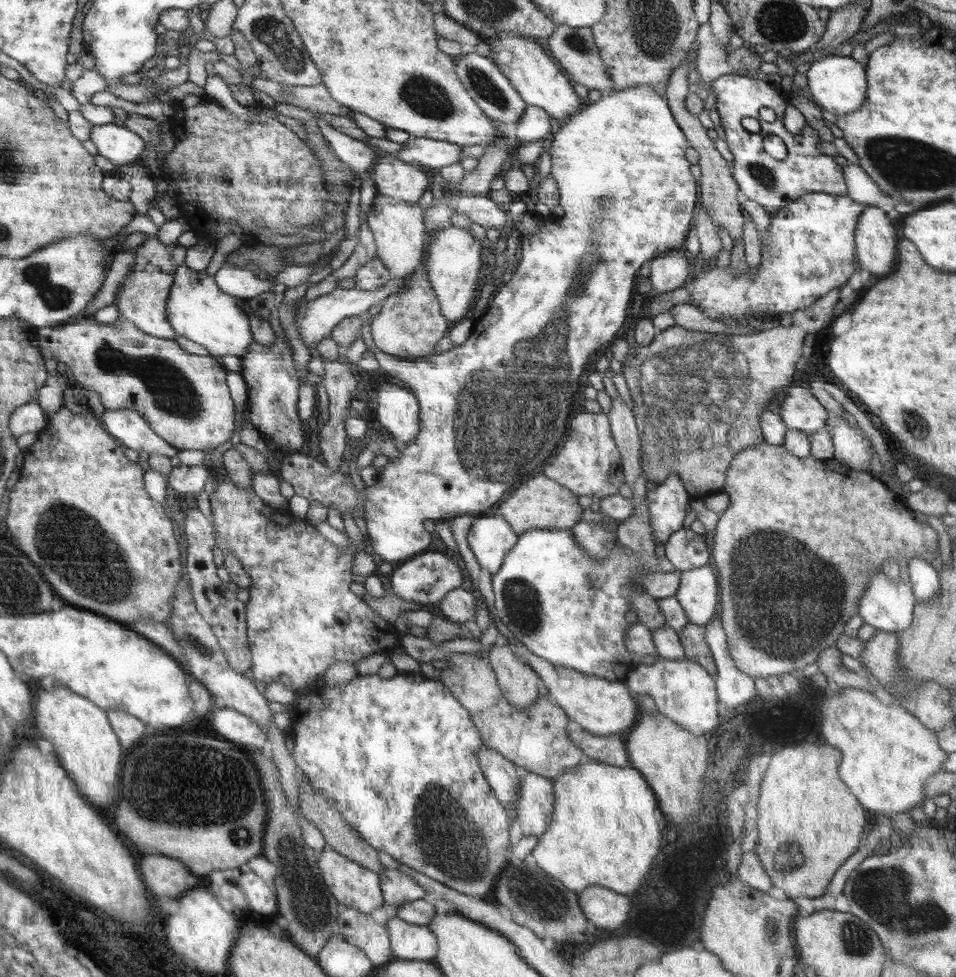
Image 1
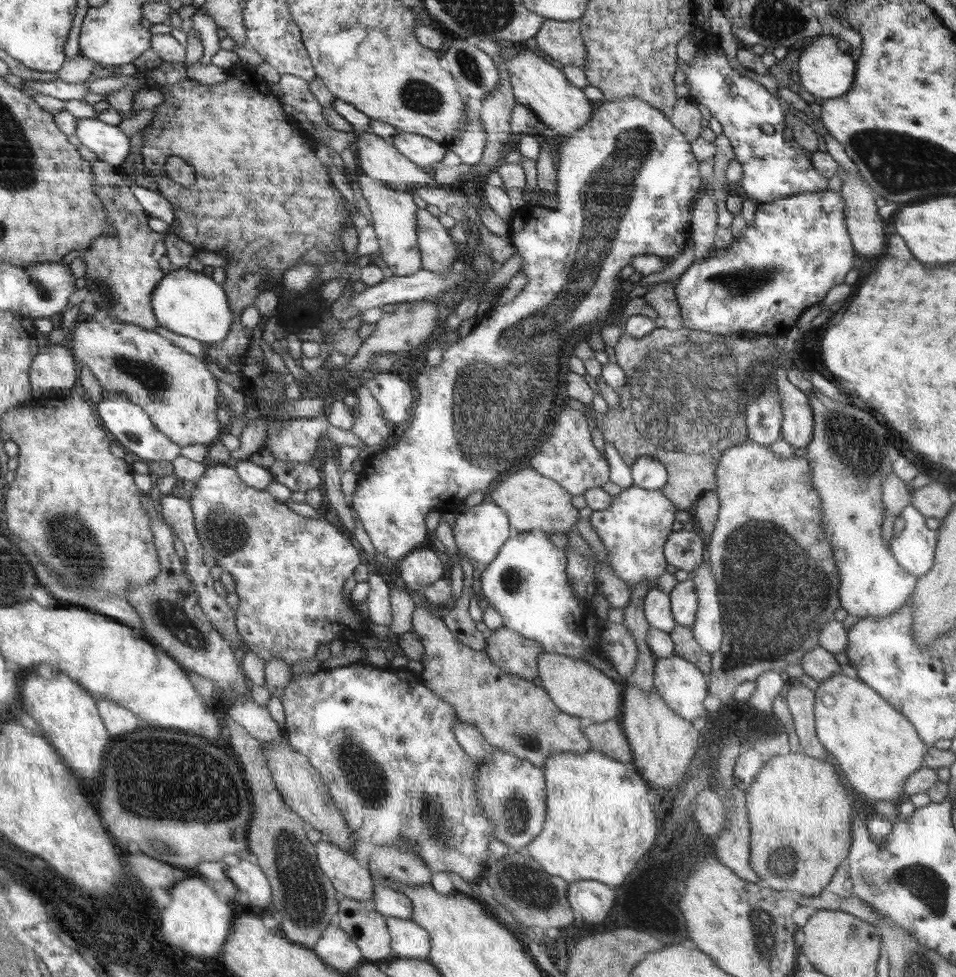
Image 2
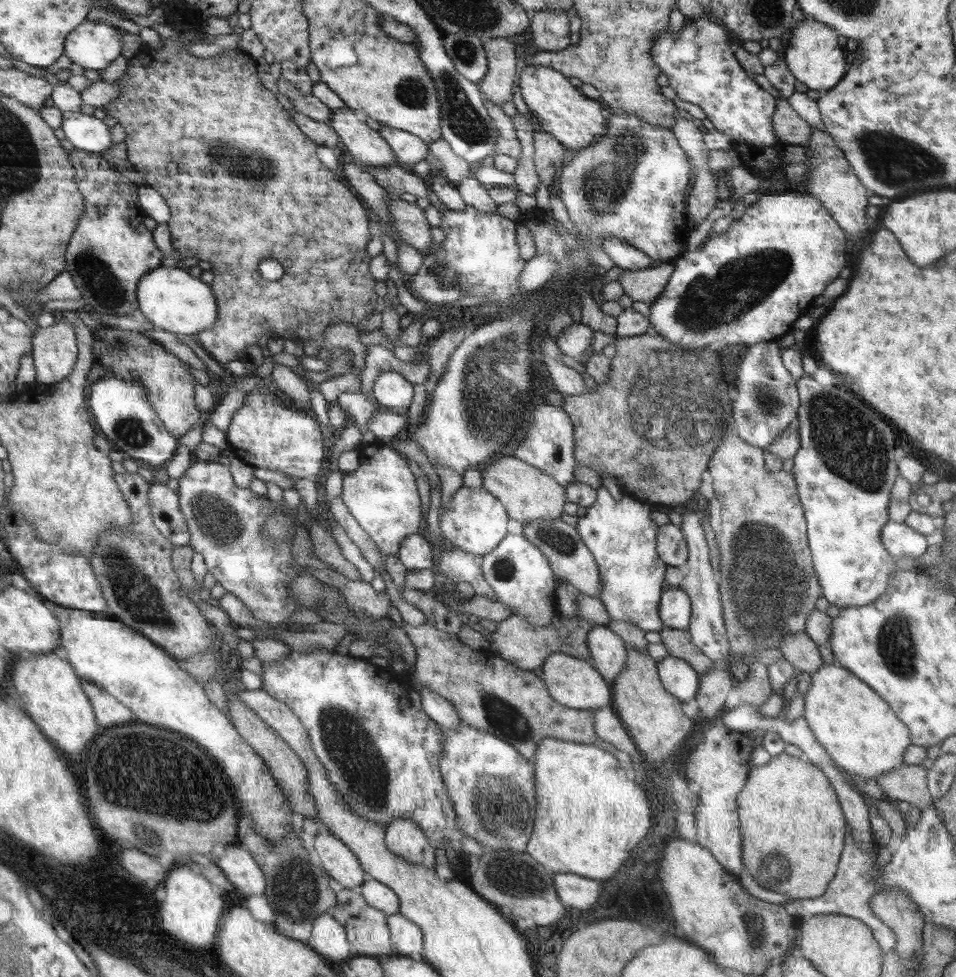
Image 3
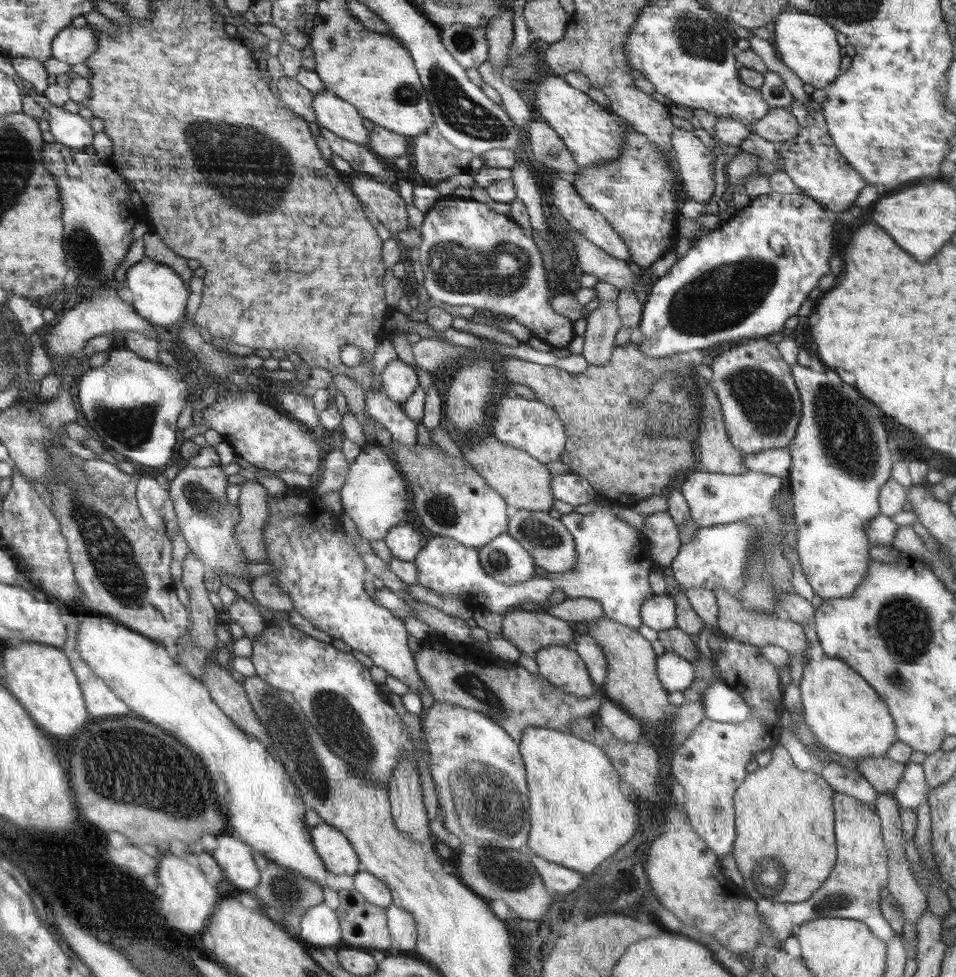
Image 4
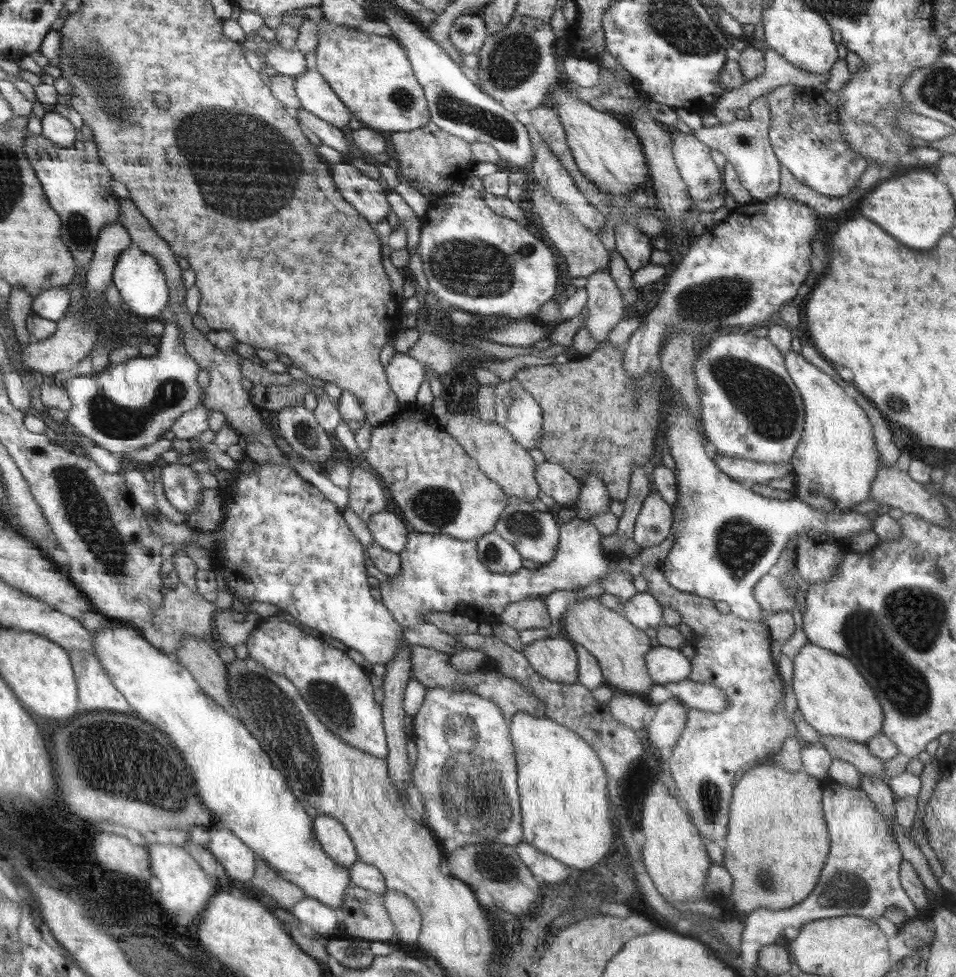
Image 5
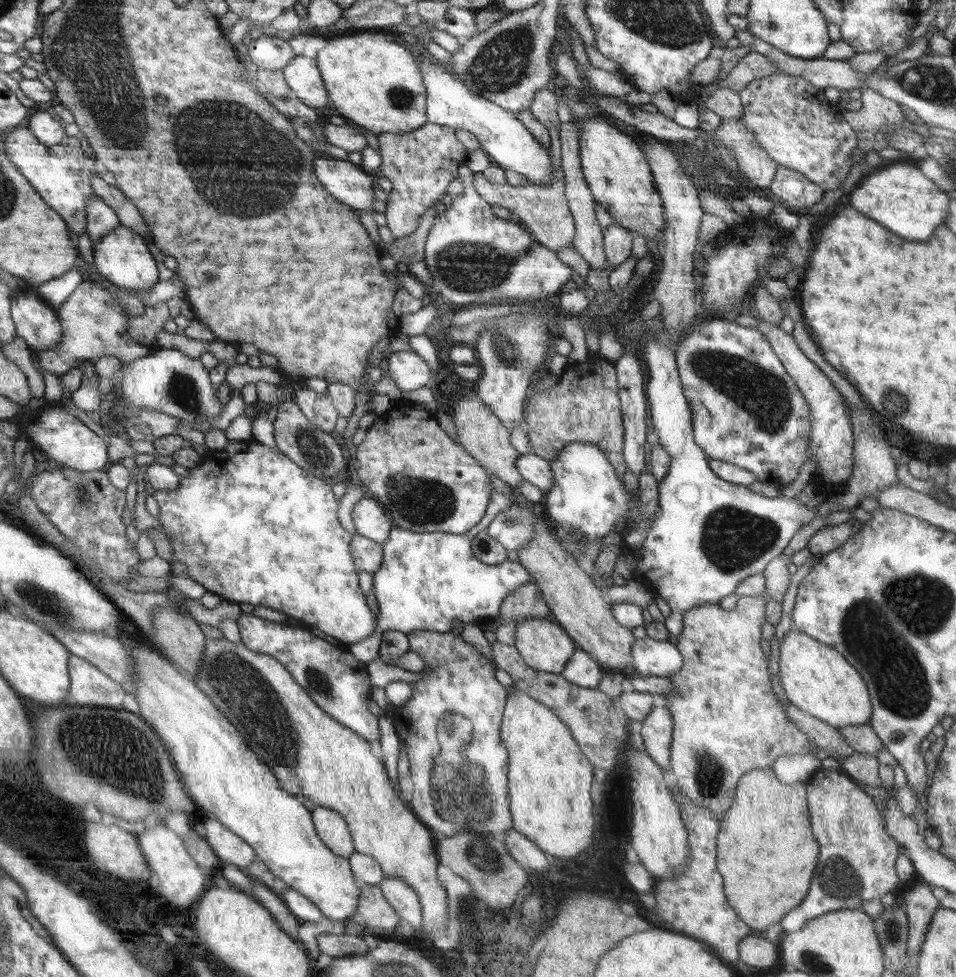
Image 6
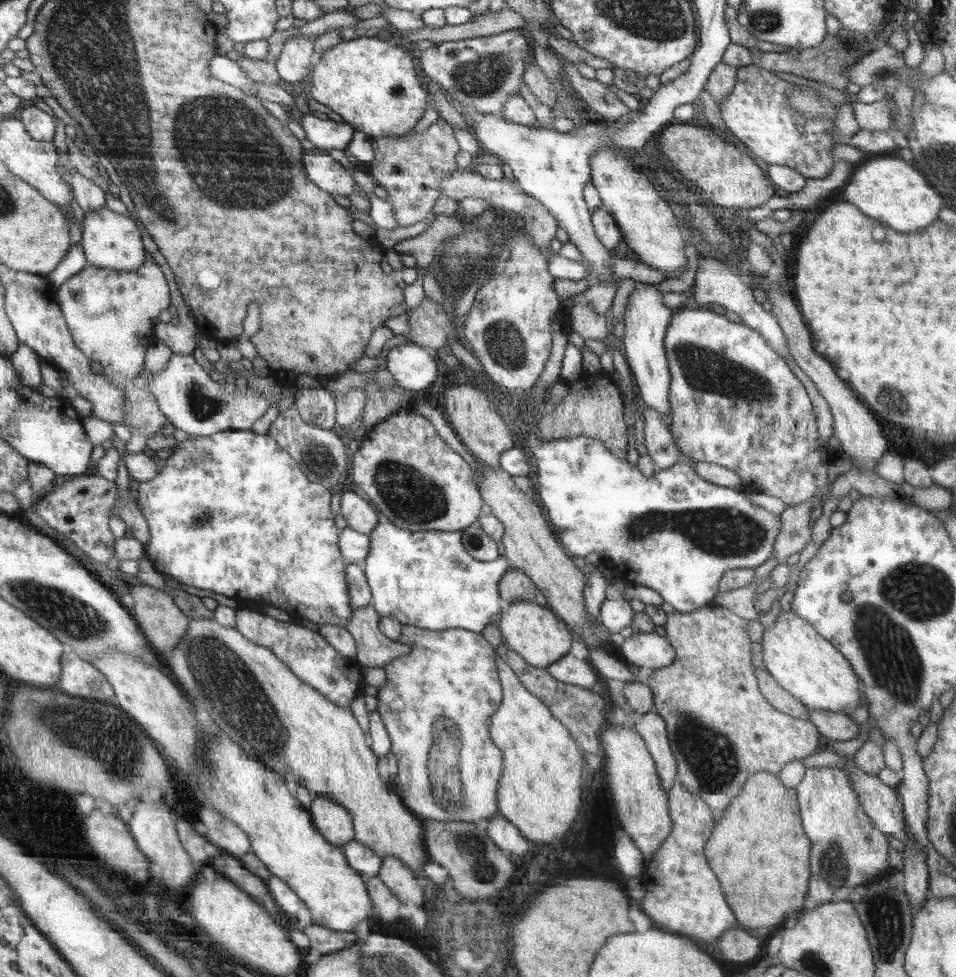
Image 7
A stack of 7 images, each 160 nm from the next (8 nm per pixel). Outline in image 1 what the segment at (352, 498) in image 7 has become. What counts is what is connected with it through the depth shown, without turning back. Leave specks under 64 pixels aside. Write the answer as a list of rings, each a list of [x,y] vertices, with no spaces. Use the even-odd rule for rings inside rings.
[[[426,551],[412,559],[398,564],[390,576],[390,590],[393,594],[403,600],[413,601],[422,605],[432,604],[436,607],[439,600],[444,598],[454,588],[460,588],[464,576],[462,568],[454,563],[450,557],[438,551]]]

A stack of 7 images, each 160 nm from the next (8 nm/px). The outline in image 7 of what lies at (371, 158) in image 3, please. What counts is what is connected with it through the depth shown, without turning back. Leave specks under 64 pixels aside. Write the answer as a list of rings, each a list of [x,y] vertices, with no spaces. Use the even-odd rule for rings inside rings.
[[[304,36],[290,38],[274,61],[281,80],[294,84],[309,80],[314,62],[313,42]]]

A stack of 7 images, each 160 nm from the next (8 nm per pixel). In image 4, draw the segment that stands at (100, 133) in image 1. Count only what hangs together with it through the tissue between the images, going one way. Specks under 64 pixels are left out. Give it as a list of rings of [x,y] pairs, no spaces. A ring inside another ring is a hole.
[[[45,104],[46,110],[50,114],[48,118],[49,131],[54,135],[54,140],[57,143],[82,151],[84,146],[88,146],[92,142],[92,136],[96,133],[92,132],[92,126],[88,120],[79,114],[66,112],[62,107]]]

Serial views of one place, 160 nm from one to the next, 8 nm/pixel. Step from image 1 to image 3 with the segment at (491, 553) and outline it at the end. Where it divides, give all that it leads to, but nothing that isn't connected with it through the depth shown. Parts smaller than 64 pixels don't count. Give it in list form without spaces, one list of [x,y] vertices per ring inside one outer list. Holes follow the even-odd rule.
[[[462,485],[445,506],[444,510],[439,510],[439,527],[448,545],[464,549],[466,552],[478,556],[484,556],[490,554],[508,534],[508,520],[510,520],[508,510],[487,488],[469,488]]]

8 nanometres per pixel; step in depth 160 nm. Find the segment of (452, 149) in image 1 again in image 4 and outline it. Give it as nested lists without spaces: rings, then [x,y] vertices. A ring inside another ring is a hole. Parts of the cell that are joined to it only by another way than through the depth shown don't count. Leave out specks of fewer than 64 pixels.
[[[374,125],[369,131],[369,149],[383,158],[397,158],[400,155],[409,155],[410,137],[392,132],[390,129]]]

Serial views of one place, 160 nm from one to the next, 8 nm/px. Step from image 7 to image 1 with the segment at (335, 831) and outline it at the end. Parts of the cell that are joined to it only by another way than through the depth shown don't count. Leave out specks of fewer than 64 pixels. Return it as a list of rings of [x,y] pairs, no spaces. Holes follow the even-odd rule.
[[[326,846],[320,851],[317,864],[325,883],[329,885],[333,895],[341,903],[341,908],[355,908],[370,915],[376,908],[384,906],[385,899],[381,889],[381,877],[377,872],[358,864],[357,861],[342,856],[341,853],[336,852],[330,846]]]

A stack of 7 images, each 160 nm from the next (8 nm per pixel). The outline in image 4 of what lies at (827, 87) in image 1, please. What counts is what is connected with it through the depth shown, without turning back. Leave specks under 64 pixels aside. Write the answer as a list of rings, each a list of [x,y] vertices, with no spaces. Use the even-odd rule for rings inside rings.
[[[789,5],[784,12],[778,13],[774,24],[774,33],[771,41],[779,54],[780,60],[806,84],[811,84],[815,89],[826,88],[830,82],[833,82],[836,77],[840,76],[842,54],[840,54],[840,44],[836,41],[838,31],[829,22],[826,22],[820,15],[811,15]]]

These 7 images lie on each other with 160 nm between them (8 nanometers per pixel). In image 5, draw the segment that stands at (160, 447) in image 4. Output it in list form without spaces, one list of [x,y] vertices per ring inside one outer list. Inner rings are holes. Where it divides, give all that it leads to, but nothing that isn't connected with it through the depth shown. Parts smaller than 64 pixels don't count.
[[[176,322],[164,323],[156,354],[110,363],[100,373],[74,376],[63,382],[72,401],[64,422],[69,429],[90,437],[109,452],[123,455],[155,443],[168,432],[174,419],[201,406],[198,362],[186,352]]]

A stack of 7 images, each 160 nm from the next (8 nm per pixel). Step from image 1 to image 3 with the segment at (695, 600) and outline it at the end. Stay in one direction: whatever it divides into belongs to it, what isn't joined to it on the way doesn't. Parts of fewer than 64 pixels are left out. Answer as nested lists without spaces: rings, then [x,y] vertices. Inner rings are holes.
[[[681,589],[662,592],[658,614],[664,627],[687,630],[691,619],[691,600]]]

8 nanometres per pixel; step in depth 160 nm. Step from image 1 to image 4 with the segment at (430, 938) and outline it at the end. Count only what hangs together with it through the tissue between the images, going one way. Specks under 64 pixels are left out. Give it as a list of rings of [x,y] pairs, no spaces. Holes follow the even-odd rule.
[[[394,904],[387,906],[387,925],[391,934],[392,950],[415,950],[418,940],[417,924],[410,912]]]

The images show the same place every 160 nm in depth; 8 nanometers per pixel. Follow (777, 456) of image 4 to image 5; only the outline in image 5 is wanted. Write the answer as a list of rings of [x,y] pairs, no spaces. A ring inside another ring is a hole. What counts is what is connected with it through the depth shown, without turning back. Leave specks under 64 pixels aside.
[[[720,456],[714,460],[716,466],[734,482],[745,486],[767,484],[773,478],[782,478],[790,473],[790,466],[770,465],[744,459]]]

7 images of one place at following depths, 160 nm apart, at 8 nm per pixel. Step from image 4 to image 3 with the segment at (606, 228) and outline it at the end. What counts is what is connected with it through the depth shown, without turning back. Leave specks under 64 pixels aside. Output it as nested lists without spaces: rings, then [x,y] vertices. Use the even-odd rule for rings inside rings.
[[[606,235],[601,240],[601,248],[618,268],[637,271],[657,264],[647,254],[615,236]]]

